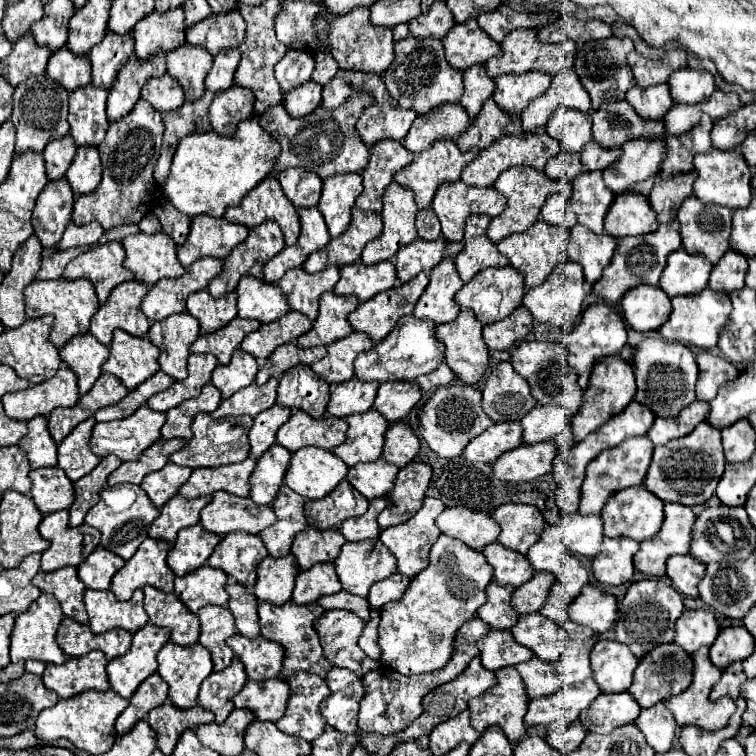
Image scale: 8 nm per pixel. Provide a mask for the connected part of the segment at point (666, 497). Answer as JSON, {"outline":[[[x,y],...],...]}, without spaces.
{"outline":[[[702,422],[688,436],[670,440],[668,444],[654,448],[654,458],[648,468],[644,486],[652,494],[656,494],[662,502],[696,506],[696,504],[704,504],[714,494],[720,476],[724,474],[724,466],[726,460],[722,452],[720,432],[712,428],[708,422]]]}

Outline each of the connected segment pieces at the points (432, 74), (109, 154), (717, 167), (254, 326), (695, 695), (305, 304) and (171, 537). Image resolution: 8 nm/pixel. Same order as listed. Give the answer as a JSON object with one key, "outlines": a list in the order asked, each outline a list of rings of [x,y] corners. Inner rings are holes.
{"outlines":[[[[408,36],[394,44],[396,56],[390,68],[382,74],[386,90],[398,100],[402,108],[426,114],[440,104],[456,104],[464,92],[462,72],[454,70],[444,56],[442,42],[438,38],[414,38]]],[[[140,100],[134,110],[118,122],[110,122],[106,138],[98,146],[102,158],[102,182],[88,196],[76,198],[72,222],[78,226],[98,222],[104,230],[122,224],[138,224],[150,210],[150,200],[146,200],[146,194],[156,190],[152,174],[160,156],[162,134],[162,114],[148,108],[144,100]]],[[[710,148],[710,152],[696,156],[694,168],[698,172],[698,178],[694,182],[696,198],[700,198],[702,202],[726,206],[730,210],[748,206],[748,200],[752,198],[752,188],[750,188],[752,172],[750,172],[748,164],[744,164],[740,152],[734,152],[734,150],[732,152],[716,152],[716,148]]],[[[234,318],[230,324],[224,328],[210,332],[210,334],[200,334],[196,342],[190,346],[192,354],[198,352],[210,352],[218,358],[220,364],[228,364],[232,352],[242,344],[244,336],[258,330],[260,322],[256,320],[244,320],[244,318]]],[[[706,646],[700,648],[698,652],[694,652],[692,658],[696,658],[696,672],[694,672],[694,678],[692,678],[692,685],[686,692],[668,698],[664,704],[672,710],[672,714],[674,714],[679,726],[692,724],[700,726],[700,728],[706,728],[706,730],[722,730],[722,728],[726,728],[728,718],[736,710],[736,704],[734,704],[734,700],[730,696],[728,698],[724,696],[718,702],[709,701],[712,686],[721,678],[723,671],[712,664],[710,658],[708,658],[708,648]]],[[[330,266],[318,274],[308,274],[302,268],[288,270],[278,286],[282,288],[292,310],[306,314],[308,318],[318,316],[318,298],[320,294],[334,288],[338,282],[338,268]]],[[[180,494],[172,496],[160,510],[160,516],[152,522],[148,536],[156,540],[174,542],[178,530],[198,524],[200,510],[210,502],[210,496],[200,496],[194,500],[182,498]]]]}

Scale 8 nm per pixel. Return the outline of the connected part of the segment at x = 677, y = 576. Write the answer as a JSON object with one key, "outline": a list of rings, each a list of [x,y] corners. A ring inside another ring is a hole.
{"outline":[[[670,556],[666,576],[674,584],[674,588],[690,598],[698,598],[698,582],[704,578],[706,564],[696,560],[694,556]]]}

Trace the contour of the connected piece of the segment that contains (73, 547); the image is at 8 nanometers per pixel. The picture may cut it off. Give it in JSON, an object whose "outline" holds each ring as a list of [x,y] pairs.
{"outline":[[[68,512],[44,516],[38,530],[40,536],[50,542],[50,548],[42,552],[42,572],[54,572],[62,566],[78,566],[100,542],[100,532],[96,532],[96,528],[88,524],[72,528],[68,524]]]}

